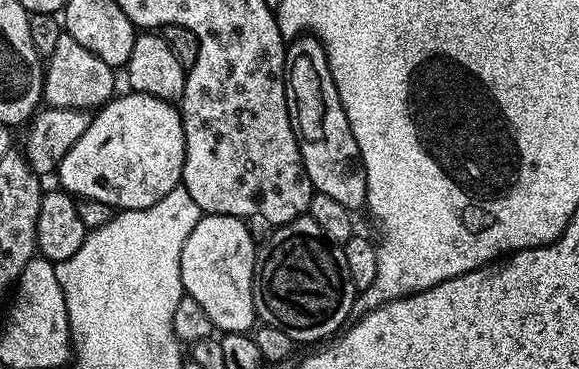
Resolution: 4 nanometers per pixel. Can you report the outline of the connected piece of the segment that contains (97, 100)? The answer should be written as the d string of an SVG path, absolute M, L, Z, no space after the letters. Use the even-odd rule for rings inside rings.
M62 31L54 49L46 57L43 100L53 109L99 110L117 92L116 77L112 73L115 73L113 66L102 63L98 55L86 51L78 39Z

